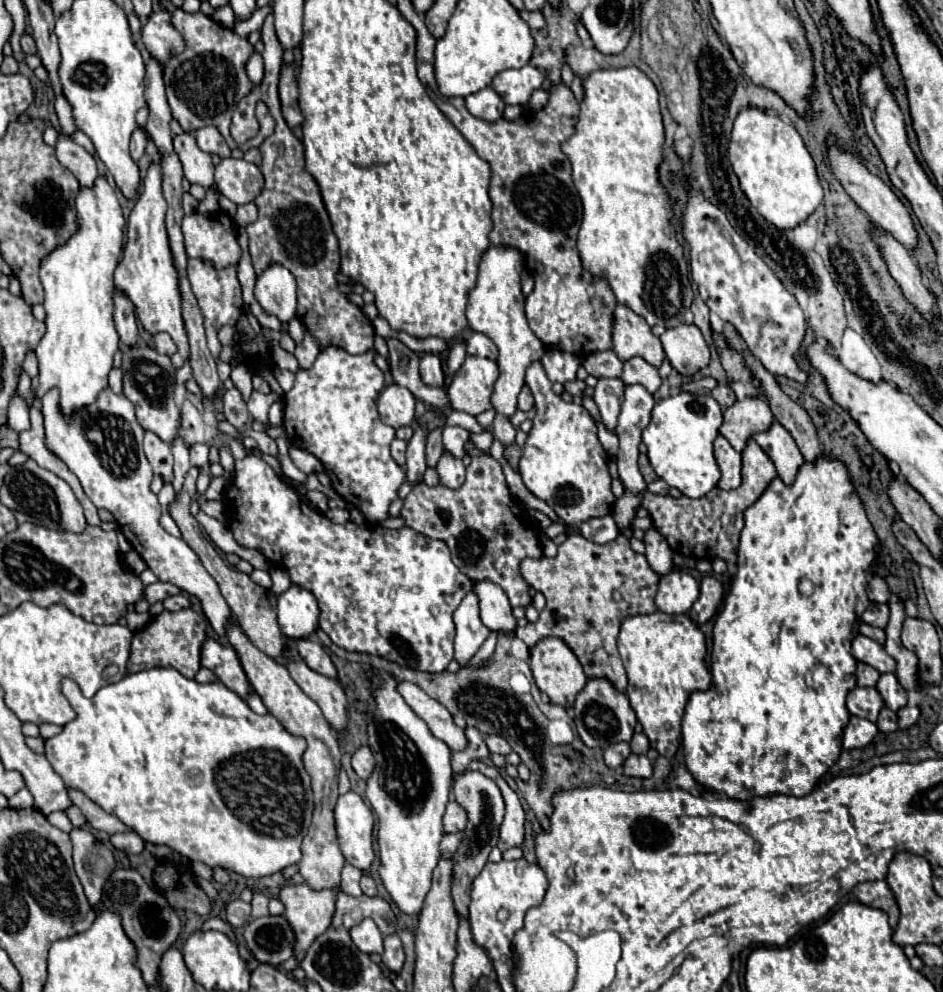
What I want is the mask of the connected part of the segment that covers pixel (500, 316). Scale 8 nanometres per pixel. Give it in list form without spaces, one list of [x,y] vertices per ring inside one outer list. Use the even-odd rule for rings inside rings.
[[[490,247],[482,255],[478,281],[470,293],[468,307],[466,307],[470,329],[488,335],[500,351],[498,355],[500,377],[496,379],[494,391],[492,391],[492,407],[496,411],[494,423],[492,423],[492,435],[504,447],[510,447],[516,443],[514,441],[516,427],[512,425],[510,419],[516,413],[516,399],[518,399],[520,389],[524,387],[524,373],[532,361],[538,361],[546,353],[546,345],[532,333],[524,317],[524,295],[520,291],[522,269],[524,269],[524,261],[516,249]]]

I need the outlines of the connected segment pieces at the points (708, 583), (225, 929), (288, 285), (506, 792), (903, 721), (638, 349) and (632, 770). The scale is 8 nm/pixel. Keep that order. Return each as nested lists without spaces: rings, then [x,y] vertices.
[[[704,577],[700,583],[700,597],[692,605],[688,615],[696,625],[704,625],[718,613],[722,601],[724,601],[724,589],[720,581],[716,581],[714,577]]]
[[[208,917],[208,919],[204,921],[202,929],[214,929],[214,931],[222,931],[222,933],[226,933],[230,939],[234,939],[232,927],[230,927],[226,921],[222,921],[220,917]]]
[[[270,263],[258,275],[254,295],[260,305],[280,321],[296,317],[296,279],[284,265]]]
[[[472,761],[468,765],[468,769],[482,771],[484,775],[492,777],[502,791],[502,797],[504,797],[504,803],[506,803],[506,815],[504,815],[504,821],[502,821],[502,827],[500,827],[498,849],[506,851],[510,847],[522,845],[522,841],[524,841],[524,809],[522,809],[522,803],[520,803],[516,791],[510,789],[510,785],[504,781],[504,777],[500,775],[500,771],[496,767],[490,767],[482,761]]]
[[[908,705],[902,707],[902,709],[898,711],[898,725],[900,725],[900,729],[906,729],[906,727],[914,725],[916,719],[918,719],[918,715],[920,715],[918,707],[908,707]]]
[[[618,305],[614,311],[612,351],[618,355],[620,361],[642,357],[654,367],[660,367],[666,359],[660,339],[652,335],[648,323],[624,305]]]
[[[630,755],[624,765],[622,765],[624,773],[628,777],[652,777],[652,763],[648,761],[646,755]]]

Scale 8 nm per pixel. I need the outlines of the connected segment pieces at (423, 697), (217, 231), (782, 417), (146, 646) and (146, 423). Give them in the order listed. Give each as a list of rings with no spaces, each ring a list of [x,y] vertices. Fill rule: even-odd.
[[[400,681],[400,695],[412,707],[412,711],[424,719],[430,731],[442,739],[452,751],[464,751],[468,747],[468,739],[462,727],[452,721],[452,715],[444,705],[428,697],[420,687]]]
[[[186,215],[182,221],[182,233],[188,257],[210,259],[216,267],[238,263],[240,245],[234,235],[234,223],[228,217],[224,223],[210,215]]]
[[[724,325],[724,337],[728,339],[728,343],[736,349],[736,351],[740,351],[742,355],[744,355],[744,359],[746,359],[746,365],[752,369],[752,375],[754,377],[758,377],[760,379],[760,383],[762,383],[762,389],[764,389],[764,393],[766,393],[766,397],[768,397],[768,405],[770,405],[770,409],[772,409],[772,413],[774,413],[774,417],[776,417],[776,421],[780,421],[788,431],[790,431],[790,435],[794,437],[794,441],[796,441],[796,445],[798,445],[798,449],[800,449],[800,453],[802,453],[802,457],[804,457],[804,461],[806,463],[816,463],[816,459],[822,455],[822,445],[820,445],[820,441],[818,441],[818,437],[816,437],[816,429],[814,429],[814,425],[812,425],[812,421],[810,421],[810,417],[808,417],[808,413],[804,413],[804,409],[800,407],[800,405],[796,405],[780,387],[778,387],[778,383],[776,383],[776,379],[756,361],[756,357],[752,357],[752,353],[748,353],[748,349],[746,349],[746,345],[744,345],[744,341],[740,339],[740,335],[736,333],[736,329],[732,329],[732,325]]]
[[[182,609],[176,613],[162,611],[144,629],[134,633],[128,671],[138,673],[138,671],[154,669],[154,667],[174,667],[184,677],[194,679],[194,675],[202,667],[200,665],[200,651],[206,641],[206,627],[208,627],[206,617],[202,617],[200,613],[194,613],[192,609]]]
[[[120,345],[124,395],[134,403],[138,423],[156,433],[162,441],[172,443],[180,429],[180,409],[174,403],[174,365],[166,355],[160,355],[154,347],[146,345]]]

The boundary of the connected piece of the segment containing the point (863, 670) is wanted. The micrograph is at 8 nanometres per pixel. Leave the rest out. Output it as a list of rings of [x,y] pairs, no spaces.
[[[858,663],[856,679],[858,679],[858,687],[874,687],[880,679],[880,673],[874,667],[866,665],[866,663]]]

